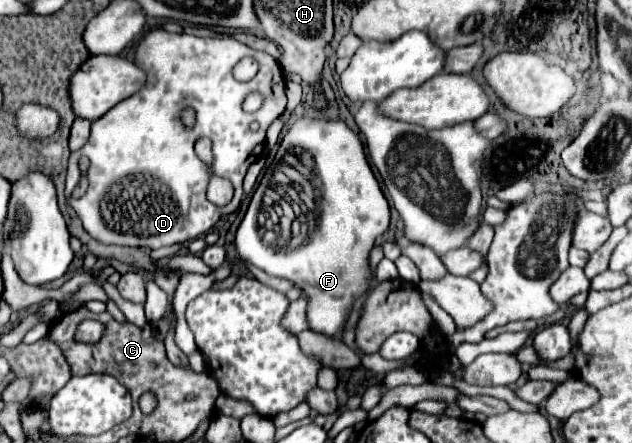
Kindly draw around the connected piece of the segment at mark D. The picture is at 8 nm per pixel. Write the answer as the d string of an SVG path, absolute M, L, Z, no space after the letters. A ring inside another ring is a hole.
M154 29L146 35L146 39L140 41L140 47L136 49L136 63L146 71L146 87L138 91L138 95L132 95L130 99L118 103L118 107L112 107L102 119L92 123L92 135L88 143L74 151L68 161L68 179L66 179L66 195L70 199L70 193L80 183L82 173L78 169L78 159L82 155L90 157L90 171L86 173L88 179L88 191L82 199L70 199L70 205L78 213L84 229L106 245L130 245L130 247L148 247L148 249L160 249L174 243L192 241L198 235L208 233L216 221L222 215L228 215L238 209L242 201L242 181L248 171L248 167L258 159L258 155L264 149L264 135L268 125L286 109L286 93L284 93L284 75L274 57L262 51L254 51L248 45L224 37L224 39L202 39L194 35L176 35L168 33L164 29ZM242 57L254 57L260 65L258 75L248 81L240 83L232 75L232 67ZM250 91L260 91L264 95L264 105L256 113L246 113L242 109L242 101ZM184 107L192 107L196 111L196 125L194 129L186 129L180 123L180 111ZM252 121L260 123L260 129L254 133L248 129ZM200 137L212 139L212 165L206 165L194 151L194 143ZM218 175L228 179L232 185L236 185L234 199L224 205L216 207L206 199L206 189L210 183L210 177ZM182 187L188 187L186 193L182 193ZM188 199L188 209L182 211L180 203Z

